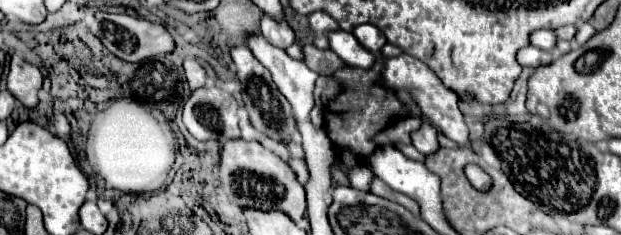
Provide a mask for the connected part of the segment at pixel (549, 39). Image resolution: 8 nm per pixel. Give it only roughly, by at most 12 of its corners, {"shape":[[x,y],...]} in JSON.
{"shape":[[535,30],[529,34],[529,42],[543,50],[553,50],[553,30]]}

